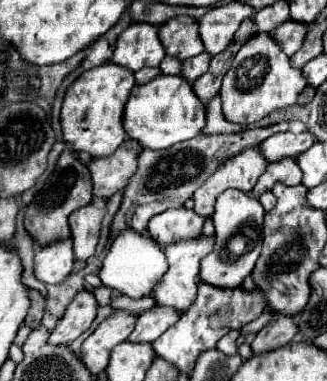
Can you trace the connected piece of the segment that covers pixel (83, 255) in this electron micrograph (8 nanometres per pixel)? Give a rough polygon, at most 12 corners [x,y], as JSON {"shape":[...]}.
{"shape":[[106,204],[70,216],[74,254],[88,260],[98,244]]}

